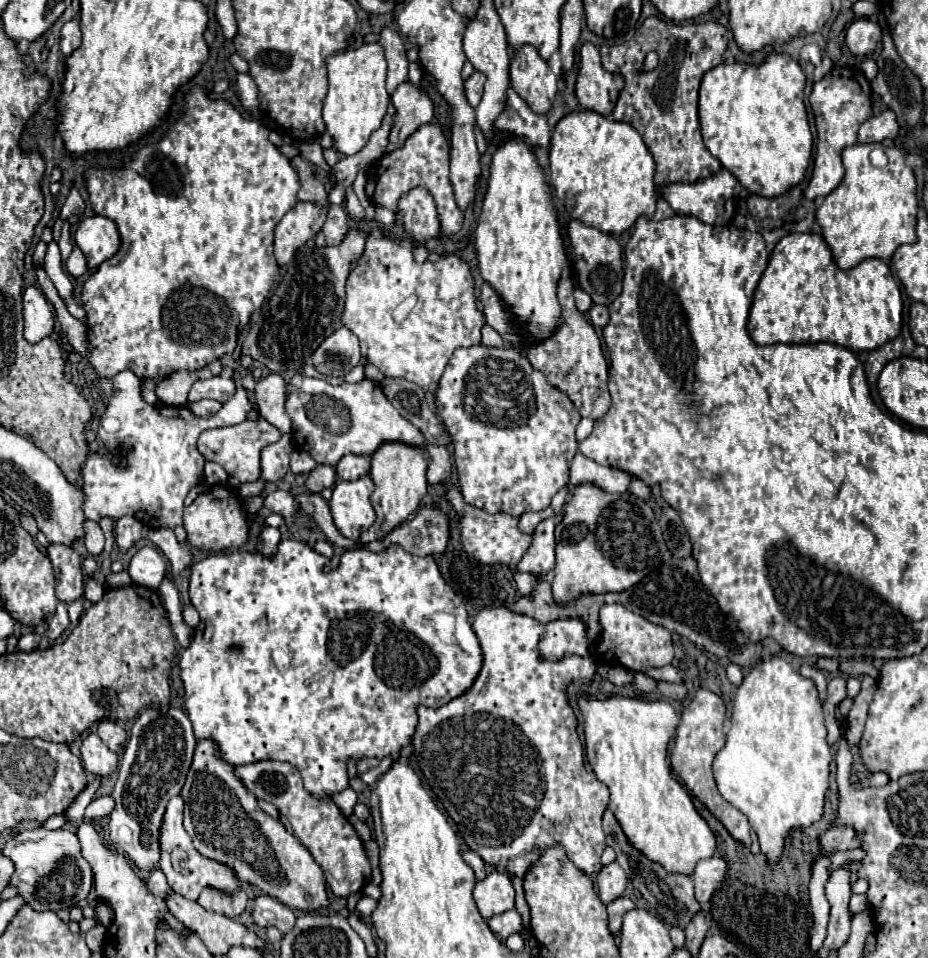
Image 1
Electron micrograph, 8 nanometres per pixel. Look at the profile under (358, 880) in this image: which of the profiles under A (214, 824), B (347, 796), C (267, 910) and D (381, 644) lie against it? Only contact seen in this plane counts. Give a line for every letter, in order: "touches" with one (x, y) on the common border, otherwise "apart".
A: touches (306, 849)
B: touches (338, 807)
C: apart
D: touches (294, 767)

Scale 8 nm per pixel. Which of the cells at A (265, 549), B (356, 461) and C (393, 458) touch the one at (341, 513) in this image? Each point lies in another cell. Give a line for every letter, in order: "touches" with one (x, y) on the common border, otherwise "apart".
A: apart
B: touches (359, 477)
C: touches (372, 506)

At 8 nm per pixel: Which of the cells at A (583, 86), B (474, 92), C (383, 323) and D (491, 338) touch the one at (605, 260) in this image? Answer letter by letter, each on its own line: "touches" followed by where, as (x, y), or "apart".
A: apart
B: apart
C: apart
D: apart

